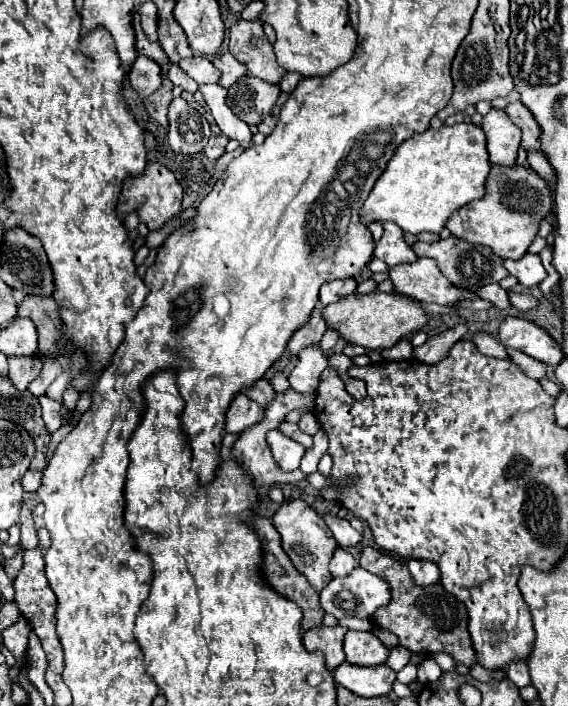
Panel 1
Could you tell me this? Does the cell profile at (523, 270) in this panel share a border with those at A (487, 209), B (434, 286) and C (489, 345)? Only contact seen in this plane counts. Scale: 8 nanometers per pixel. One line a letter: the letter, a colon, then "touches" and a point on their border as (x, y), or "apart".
A: touches (514, 259)
B: apart
C: apart

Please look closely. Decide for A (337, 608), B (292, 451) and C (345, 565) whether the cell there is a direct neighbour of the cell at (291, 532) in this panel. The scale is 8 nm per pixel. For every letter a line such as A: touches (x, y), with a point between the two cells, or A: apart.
A: touches (326, 585)
B: apart
C: touches (330, 561)

